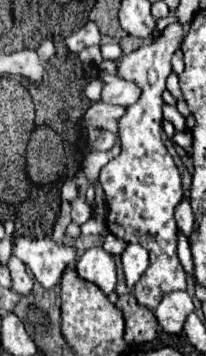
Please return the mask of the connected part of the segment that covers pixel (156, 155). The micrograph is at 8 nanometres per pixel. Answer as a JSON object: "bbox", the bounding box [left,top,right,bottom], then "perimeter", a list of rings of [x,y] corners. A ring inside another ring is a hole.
{"bbox":[100,25,186,309],"perimeter":[[[170,25],[158,39],[138,51],[124,55],[118,61],[118,75],[134,81],[142,87],[140,99],[126,109],[118,129],[122,151],[100,171],[100,185],[106,193],[108,215],[106,225],[110,233],[128,241],[140,243],[150,253],[150,265],[134,285],[134,297],[140,305],[156,309],[160,299],[172,291],[186,289],[186,273],[176,255],[176,221],[174,209],[182,199],[178,167],[162,143],[162,93],[166,91],[166,79],[172,73],[170,59],[182,43],[182,25]]]}

